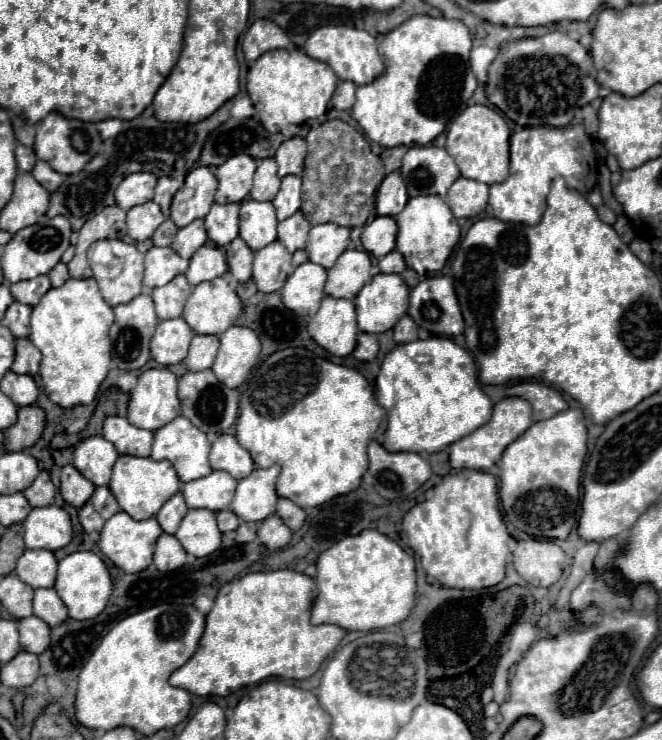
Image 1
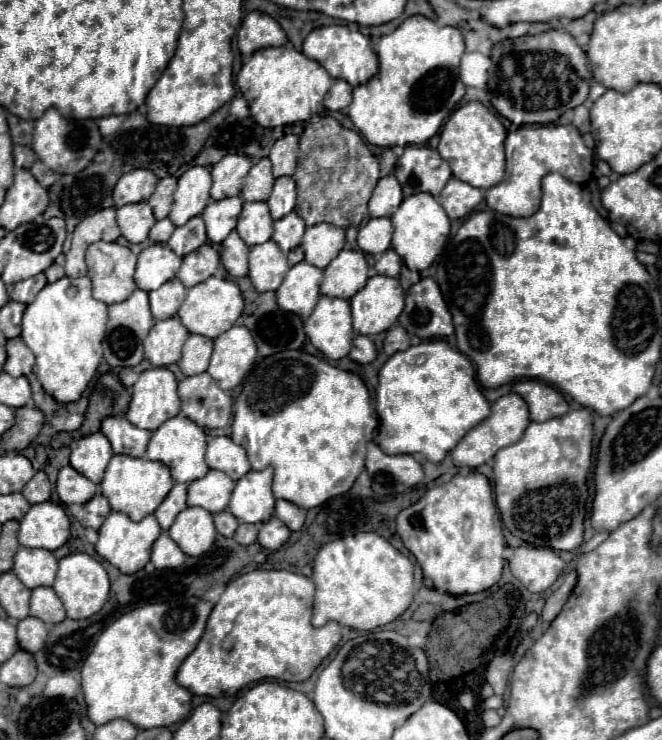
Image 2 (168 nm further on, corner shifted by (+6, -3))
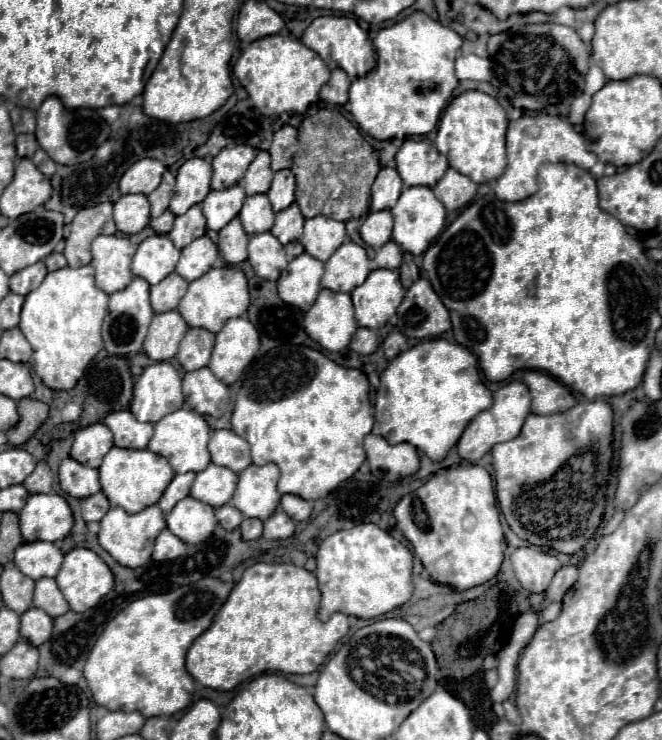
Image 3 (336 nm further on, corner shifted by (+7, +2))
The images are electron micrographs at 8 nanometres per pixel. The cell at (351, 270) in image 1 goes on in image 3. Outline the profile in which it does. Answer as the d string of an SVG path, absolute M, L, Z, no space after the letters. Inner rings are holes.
M345 241L327 261L321 285L333 291L351 293L369 275L369 257L365 249L353 241Z

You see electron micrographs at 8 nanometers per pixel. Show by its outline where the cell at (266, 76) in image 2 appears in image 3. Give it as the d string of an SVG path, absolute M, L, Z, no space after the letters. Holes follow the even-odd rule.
M267 35L253 41L233 65L233 75L247 89L253 107L263 115L281 115L281 113L305 113L311 103L319 99L321 85L329 81L329 67L313 49L305 47L293 35Z

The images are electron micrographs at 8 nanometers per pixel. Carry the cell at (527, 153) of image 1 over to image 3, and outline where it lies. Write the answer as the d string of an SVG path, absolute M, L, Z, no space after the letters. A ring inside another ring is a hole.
M547 113L522 115L517 121L509 121L507 157L507 169L497 179L495 187L495 195L501 201L521 201L529 197L529 193L535 193L535 179L541 163L573 163L581 169L591 169L597 163L597 157L585 149L585 141L573 131L573 125L565 117L553 117Z

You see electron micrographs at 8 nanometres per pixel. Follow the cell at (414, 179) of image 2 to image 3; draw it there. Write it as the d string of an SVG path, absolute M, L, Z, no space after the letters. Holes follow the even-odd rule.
M407 139L395 155L395 167L407 187L433 187L447 171L447 157L429 141Z

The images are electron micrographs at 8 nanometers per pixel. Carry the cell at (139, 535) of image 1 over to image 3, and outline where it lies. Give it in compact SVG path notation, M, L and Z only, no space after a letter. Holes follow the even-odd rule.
M151 505L135 515L125 513L121 507L111 507L105 517L101 519L99 531L99 545L121 565L125 567L141 567L151 559L155 537L167 527L165 515L161 513L159 505Z

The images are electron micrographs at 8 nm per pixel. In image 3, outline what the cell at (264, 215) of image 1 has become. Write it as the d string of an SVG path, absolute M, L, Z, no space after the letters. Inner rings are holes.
M253 195L247 197L243 203L243 209L239 213L243 229L253 235L253 233L265 233L273 227L275 213L271 209L271 203L267 195Z

